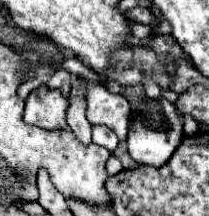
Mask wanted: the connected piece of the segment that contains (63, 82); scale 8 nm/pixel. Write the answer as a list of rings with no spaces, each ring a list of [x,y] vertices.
[[[58,69],[52,73],[50,81],[46,83],[46,89],[60,89],[62,95],[68,99],[70,97],[70,81],[72,81],[72,75],[64,69]]]

